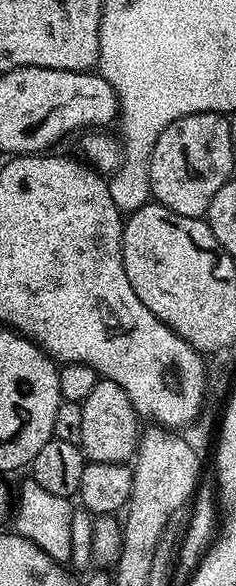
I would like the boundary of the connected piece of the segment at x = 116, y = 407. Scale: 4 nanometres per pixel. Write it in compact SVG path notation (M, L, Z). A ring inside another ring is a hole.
M99 378L96 389L88 393L81 405L84 418L80 446L87 460L91 463L130 463L138 449L140 417L134 411L132 401L128 401L128 393L124 393L116 381Z

